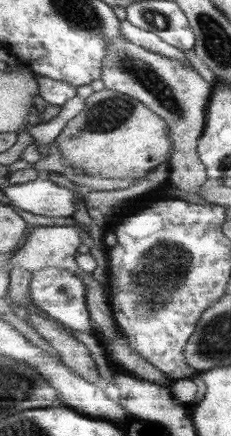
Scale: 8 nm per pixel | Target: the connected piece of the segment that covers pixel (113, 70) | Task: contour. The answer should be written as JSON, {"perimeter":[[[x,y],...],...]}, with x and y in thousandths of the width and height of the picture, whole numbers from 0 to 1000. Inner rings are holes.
{"perimeter":[[[489,87],[472,96],[446,142],[450,200],[502,206],[628,239],[667,261],[727,282],[758,323],[753,356],[732,369],[723,427],[753,427],[792,440],[874,450],[879,424],[905,417],[887,374],[866,365],[857,335],[879,312],[905,239],[926,200],[827,151],[749,133],[671,124],[619,106],[576,101],[550,87]]]}

